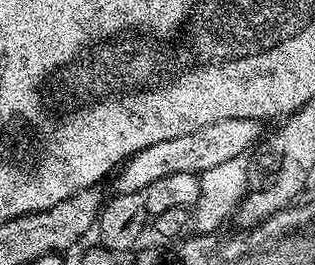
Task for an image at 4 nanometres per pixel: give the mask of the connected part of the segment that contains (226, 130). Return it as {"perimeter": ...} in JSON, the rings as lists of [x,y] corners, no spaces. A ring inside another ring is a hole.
{"perimeter":[[[220,119],[216,123],[208,123],[208,127],[200,127],[200,131],[192,131],[176,139],[164,139],[164,143],[152,143],[152,147],[144,147],[144,151],[136,151],[122,162],[112,177],[113,192],[141,194],[148,183],[156,183],[156,179],[164,179],[167,175],[201,175],[257,146],[263,136],[262,129],[263,122],[256,119]]]}

